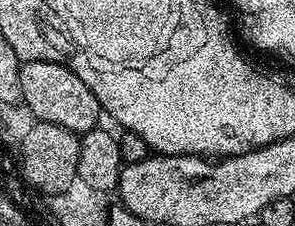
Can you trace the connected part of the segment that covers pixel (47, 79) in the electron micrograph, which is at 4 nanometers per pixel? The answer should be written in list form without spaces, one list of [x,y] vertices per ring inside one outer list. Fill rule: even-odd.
[[[31,61],[22,63],[19,69],[21,86],[20,102],[28,108],[34,120],[51,125],[63,125],[63,129],[73,131],[77,136],[96,128],[103,119],[103,112],[95,93],[79,81],[69,67],[51,61]]]

